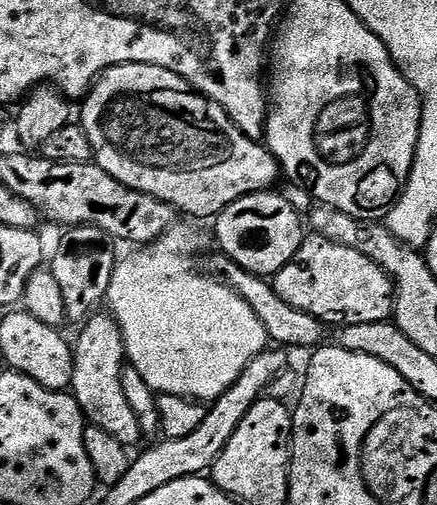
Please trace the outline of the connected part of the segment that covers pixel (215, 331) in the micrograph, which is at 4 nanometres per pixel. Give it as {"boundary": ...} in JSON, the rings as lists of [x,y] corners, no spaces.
{"boundary":[[[175,225],[153,242],[131,250],[134,252],[127,259],[119,258],[115,262],[105,302],[110,303],[109,314],[114,316],[122,331],[129,366],[138,370],[151,391],[195,401],[213,401],[238,380],[254,356],[267,350],[268,340],[264,325],[260,325],[260,317],[252,313],[249,305],[231,287],[209,274],[194,272],[194,263],[186,252],[193,247],[185,229]]]}

